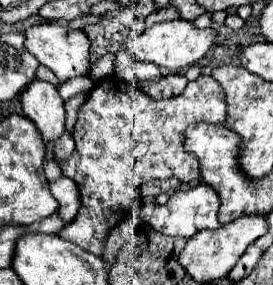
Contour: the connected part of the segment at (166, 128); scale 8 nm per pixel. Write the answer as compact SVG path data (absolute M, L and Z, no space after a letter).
M116 76L100 80L78 110L72 132L76 150L66 164L62 162L60 166L62 174L76 182L82 206L76 218L66 224L58 236L102 256L104 240L134 208L134 196L142 182L166 178L178 178L180 182L200 180L196 158L182 148L184 130L200 122L226 122L224 92L212 76L200 76L198 80L188 82L180 96L168 100L152 100L138 86Z

